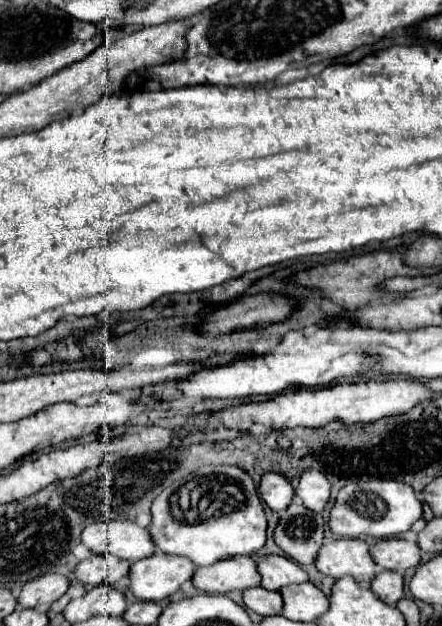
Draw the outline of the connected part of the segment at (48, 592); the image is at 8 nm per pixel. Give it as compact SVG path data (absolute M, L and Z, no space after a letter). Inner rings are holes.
M45 573L23 585L17 603L25 609L33 609L37 605L51 605L61 595L65 595L67 587L69 587L67 577L59 573Z

